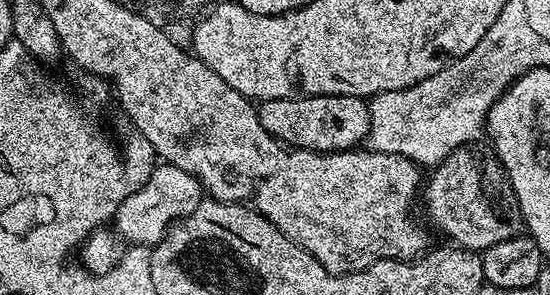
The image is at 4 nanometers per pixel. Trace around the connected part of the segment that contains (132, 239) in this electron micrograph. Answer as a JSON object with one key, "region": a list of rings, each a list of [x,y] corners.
{"region":[[[160,162],[151,170],[149,181],[145,181],[141,189],[121,201],[113,220],[113,228],[124,239],[124,244],[151,247],[163,240],[171,224],[193,213],[204,197],[204,189],[197,176],[185,173],[185,169],[179,169],[172,163]]]}

